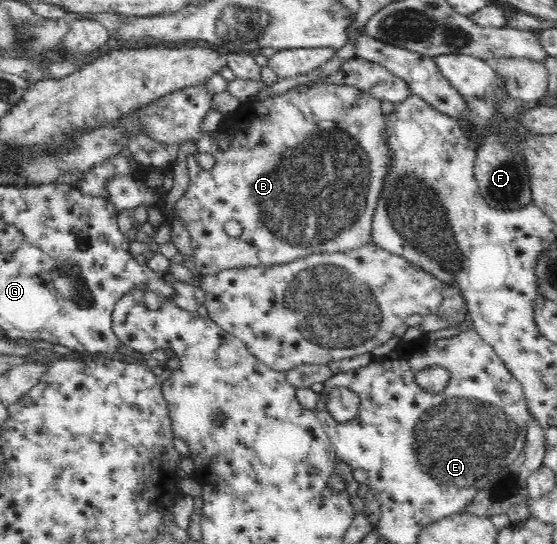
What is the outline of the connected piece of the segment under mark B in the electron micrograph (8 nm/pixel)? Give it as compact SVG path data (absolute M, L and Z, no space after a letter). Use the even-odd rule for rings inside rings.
M204 84L198 86L190 86L180 89L174 93L161 97L158 101L138 111L134 111L130 116L140 116L140 120L144 122L146 128L146 135L153 140L169 145L178 145L180 147L186 142L194 142L198 152L209 153L215 159L215 164L210 169L204 169L199 165L194 154L188 154L185 158L187 164L187 173L189 183L186 192L178 200L178 209L174 208L173 215L180 216L184 222L187 223L188 230L191 235L191 246L194 250L194 269L200 275L213 274L222 271L223 269L258 267L259 269L270 268L274 265L282 265L290 263L301 257L306 257L312 253L324 254L334 252L346 252L350 249L357 249L370 243L372 241L372 223L374 221L374 213L376 212L386 177L392 169L392 155L394 150L390 148L388 142L388 124L386 124L386 115L382 111L382 100L374 97L370 92L360 91L349 85L313 85L304 84L296 86L286 91L286 93L268 96L262 101L257 101L254 104L249 101L242 101L240 108L236 112L226 114L224 119L224 126L220 126L215 131L203 131L200 127L206 113L211 108L212 97L214 93L206 90ZM226 133L230 137L230 147L227 151L219 148L218 139L216 135ZM228 221L238 221L238 225L242 227L243 231L239 237L231 237L224 230L224 224Z

